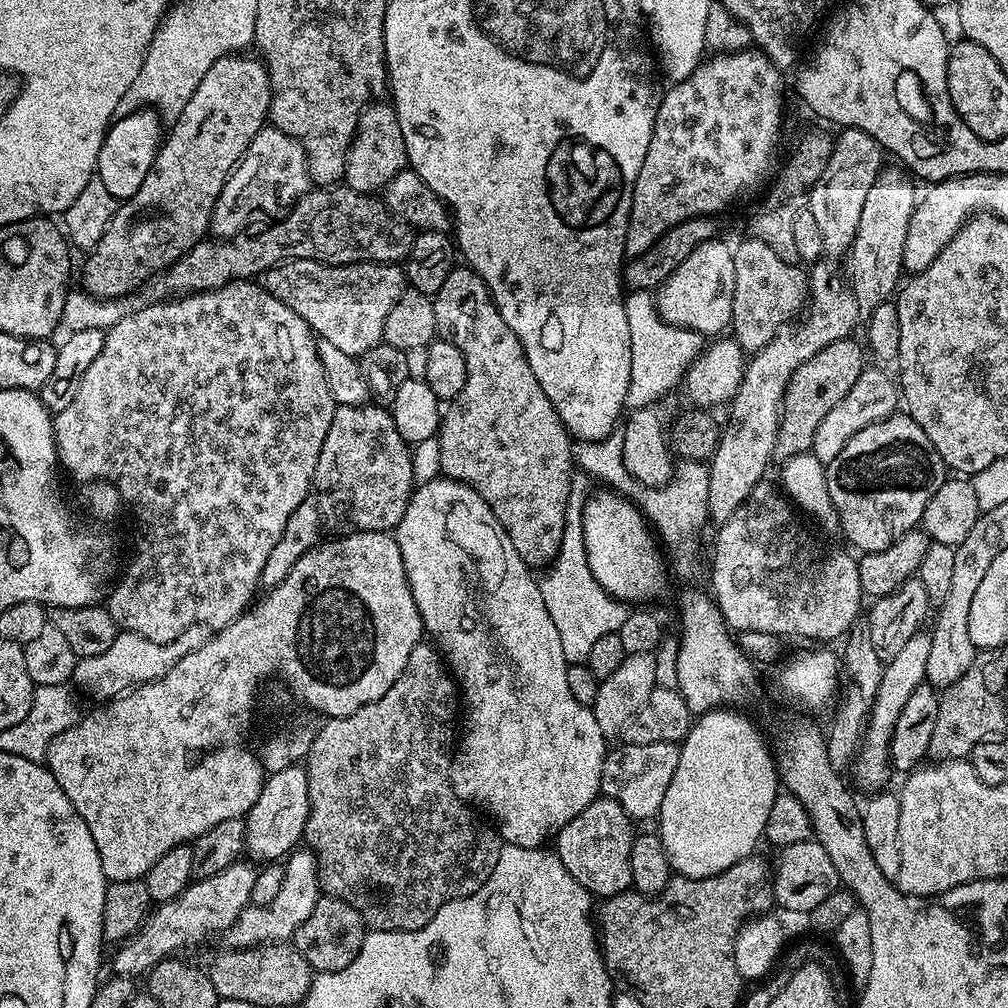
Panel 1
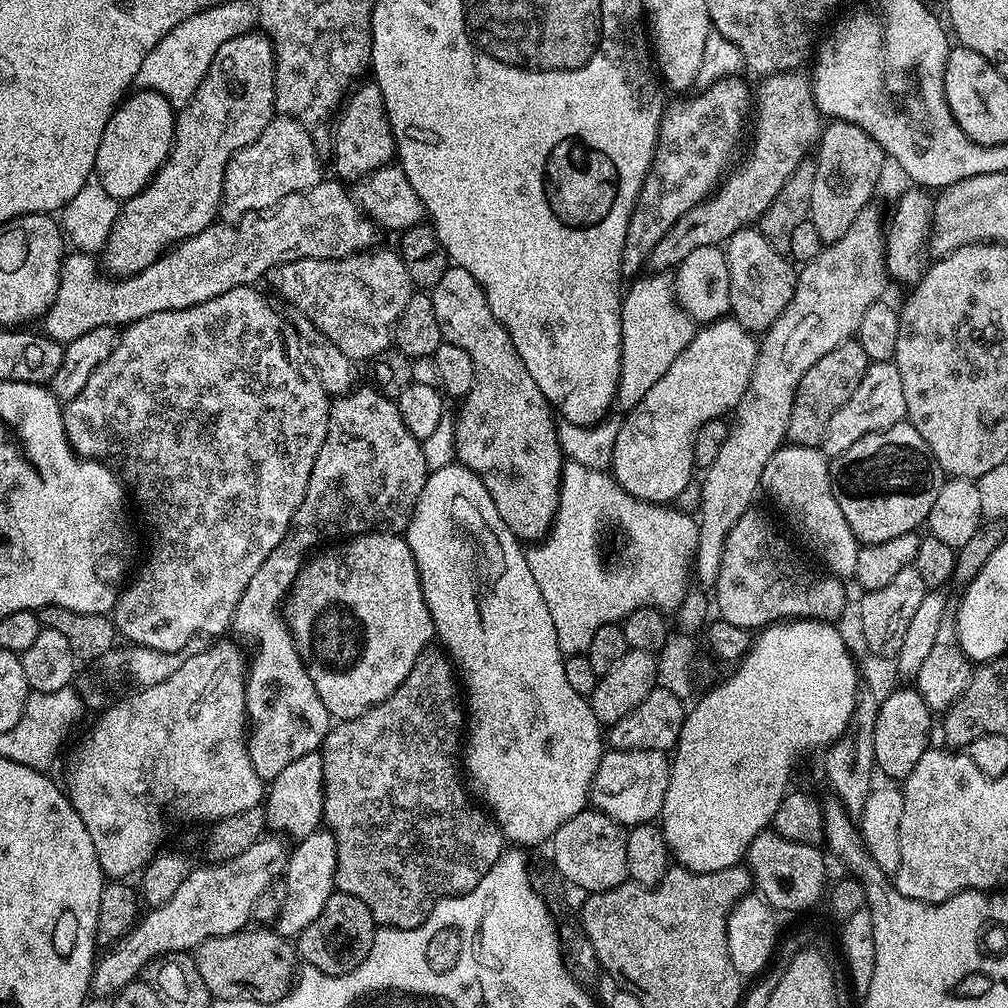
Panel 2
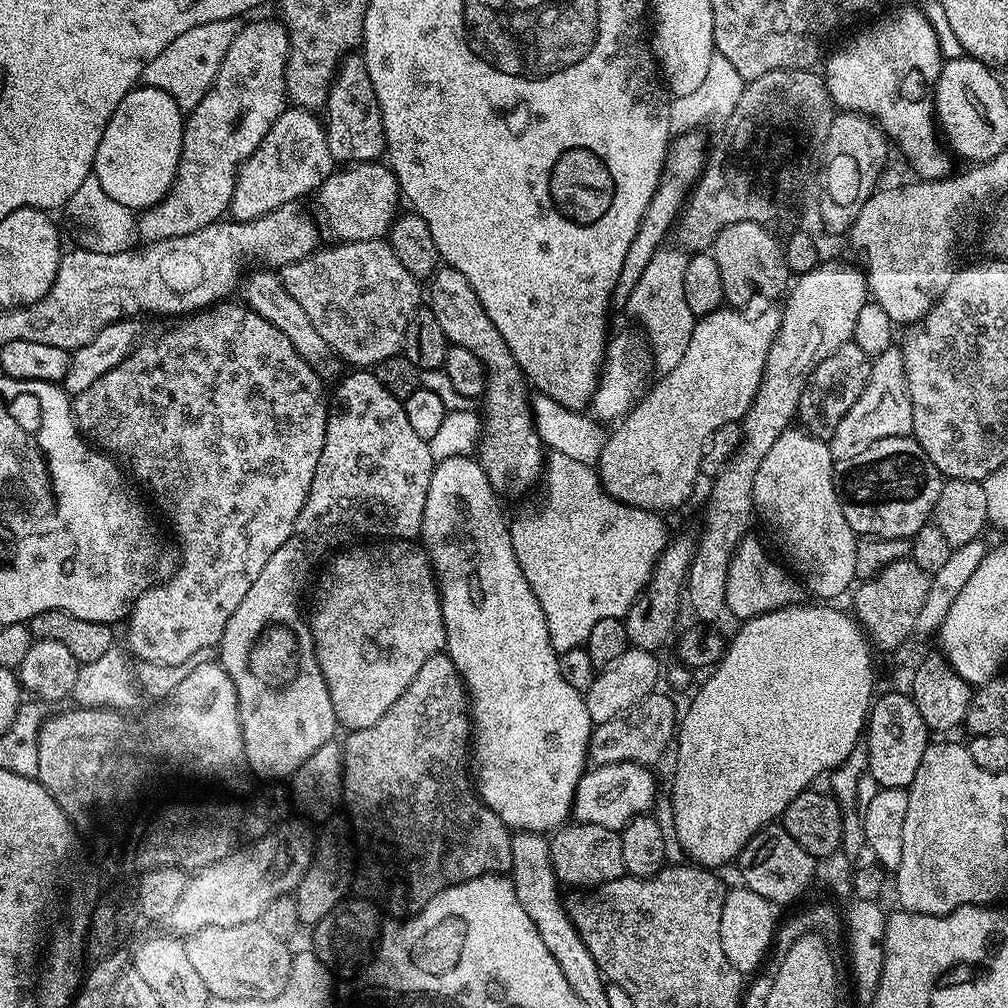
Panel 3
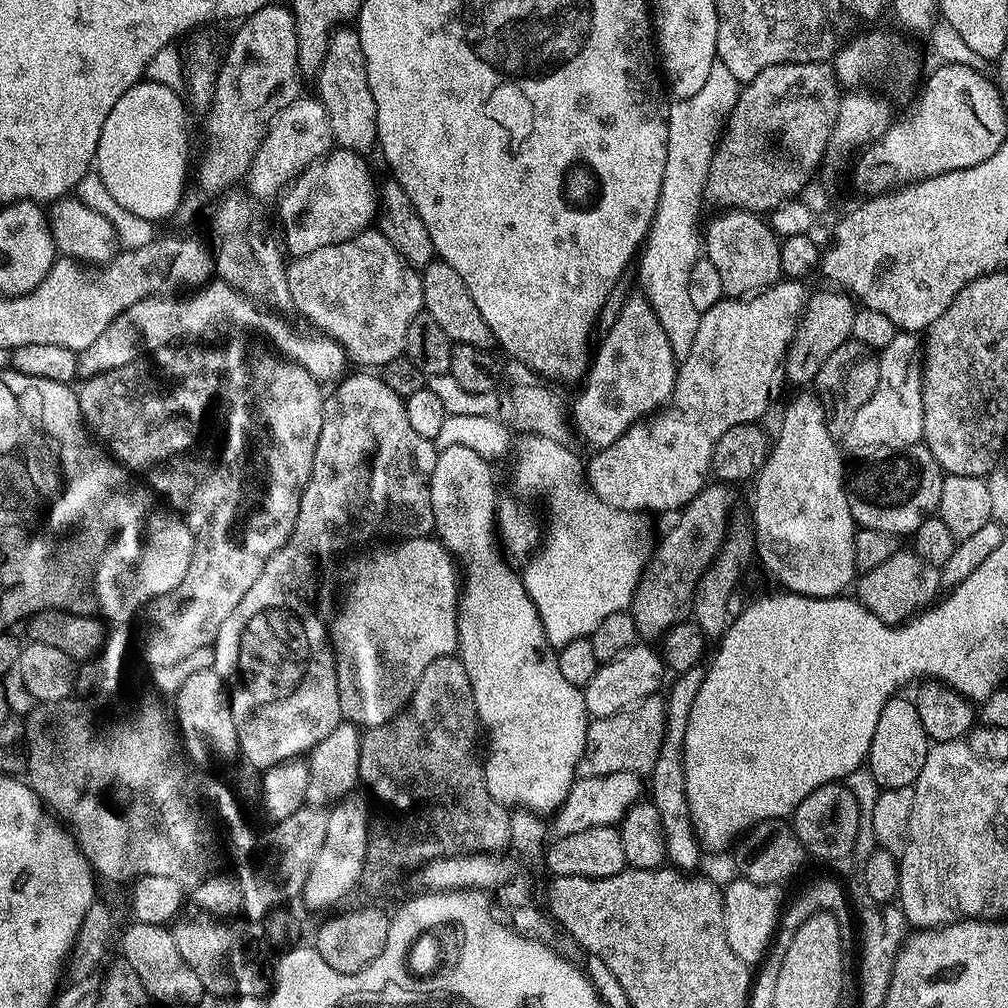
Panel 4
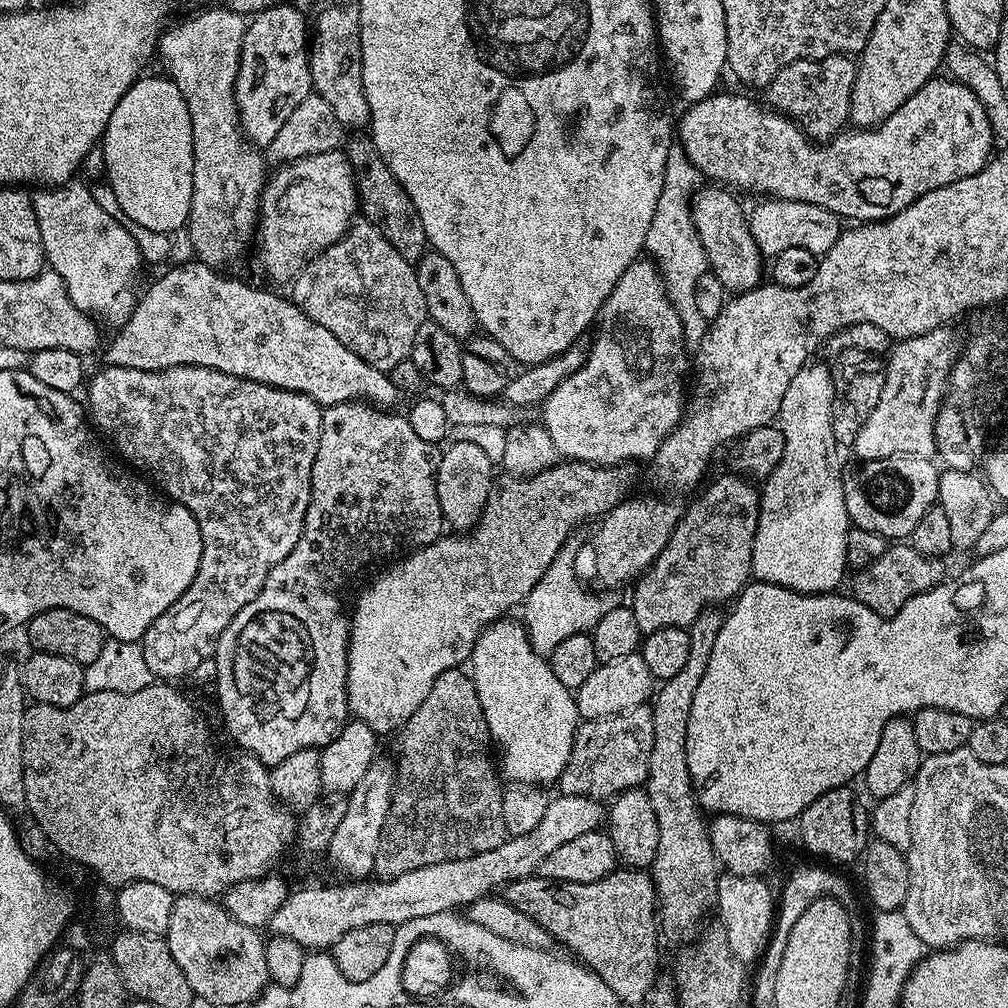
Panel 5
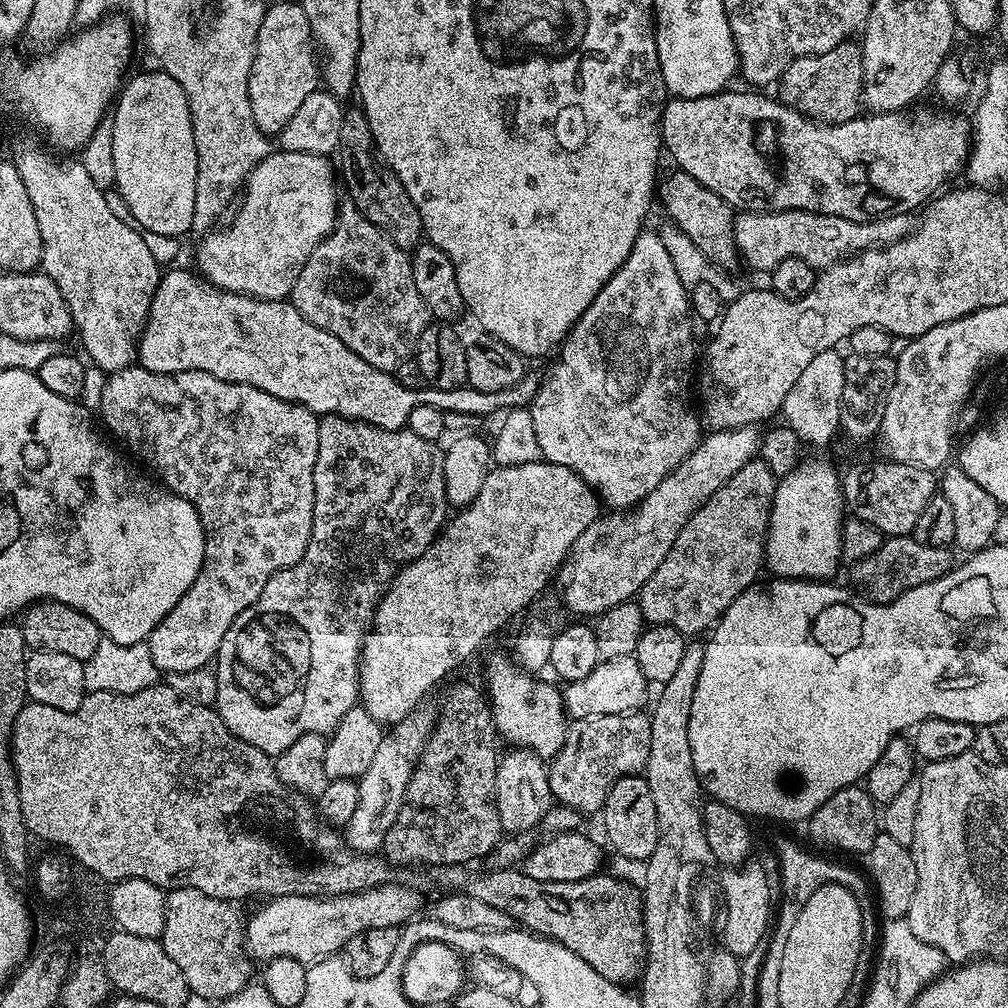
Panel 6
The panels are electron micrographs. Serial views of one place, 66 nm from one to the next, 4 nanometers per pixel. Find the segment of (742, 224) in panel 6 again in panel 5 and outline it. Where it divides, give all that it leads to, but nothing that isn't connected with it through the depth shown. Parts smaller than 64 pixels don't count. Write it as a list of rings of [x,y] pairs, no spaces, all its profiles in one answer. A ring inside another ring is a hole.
[[[766,198],[759,202],[753,210],[751,208],[748,217],[752,237],[760,248],[761,255],[765,257],[777,256],[782,250],[788,250],[793,246],[799,246],[821,256],[827,253],[840,237],[841,217],[824,207],[816,206],[814,203],[798,202],[797,199]]]

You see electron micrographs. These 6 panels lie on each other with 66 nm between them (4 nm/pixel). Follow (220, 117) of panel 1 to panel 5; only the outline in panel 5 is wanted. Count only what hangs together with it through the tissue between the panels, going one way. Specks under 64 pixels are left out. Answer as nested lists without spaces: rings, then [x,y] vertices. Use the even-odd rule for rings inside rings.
[[[277,2],[272,8],[264,8],[247,21],[242,46],[240,65],[236,75],[236,107],[240,109],[240,128],[245,136],[257,146],[274,142],[274,134],[282,130],[282,122],[294,114],[302,98],[313,95],[312,75],[308,58],[310,55],[310,24],[292,4]]]

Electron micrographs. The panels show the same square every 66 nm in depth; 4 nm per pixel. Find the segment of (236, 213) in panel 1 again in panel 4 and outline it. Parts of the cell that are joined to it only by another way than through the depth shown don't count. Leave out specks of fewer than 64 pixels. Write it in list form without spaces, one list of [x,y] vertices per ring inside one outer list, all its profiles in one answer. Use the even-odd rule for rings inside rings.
[[[301,95],[299,100],[290,102],[290,106],[282,109],[270,126],[262,146],[258,146],[246,177],[246,191],[253,201],[275,201],[297,176],[332,151],[334,141],[330,118],[326,118],[326,110],[319,98],[309,96]]]

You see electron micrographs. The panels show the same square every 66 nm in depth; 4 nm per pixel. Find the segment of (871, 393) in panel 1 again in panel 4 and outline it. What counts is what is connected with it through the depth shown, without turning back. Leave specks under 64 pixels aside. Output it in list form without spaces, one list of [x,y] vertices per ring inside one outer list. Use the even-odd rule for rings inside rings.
[[[897,331],[894,342],[878,356],[880,373],[878,386],[870,394],[870,402],[854,414],[850,426],[844,431],[842,448],[849,457],[868,458],[881,450],[899,450],[919,445],[924,439],[924,406],[922,390],[922,344],[913,333]]]

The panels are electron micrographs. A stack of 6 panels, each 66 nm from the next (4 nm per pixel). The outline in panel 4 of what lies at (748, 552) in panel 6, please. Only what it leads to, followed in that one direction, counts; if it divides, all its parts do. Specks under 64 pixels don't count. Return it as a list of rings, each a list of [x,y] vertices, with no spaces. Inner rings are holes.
[[[723,482],[709,483],[682,509],[678,516],[680,521],[661,538],[660,545],[657,548],[655,545],[648,563],[644,565],[644,573],[640,576],[630,609],[634,618],[636,635],[641,641],[659,641],[660,637],[665,632],[669,632],[673,626],[685,623],[698,582],[704,577],[704,571],[712,565],[712,559],[724,547],[724,537],[728,534],[730,517],[733,515],[731,514],[732,492],[733,489]]]

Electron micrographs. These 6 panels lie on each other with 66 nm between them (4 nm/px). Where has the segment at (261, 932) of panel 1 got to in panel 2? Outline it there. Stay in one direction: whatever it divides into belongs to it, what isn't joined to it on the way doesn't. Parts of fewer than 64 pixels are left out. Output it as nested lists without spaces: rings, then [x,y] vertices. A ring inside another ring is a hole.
[[[327,830],[312,832],[304,840],[299,841],[295,847],[291,849],[288,860],[286,903],[282,905],[280,917],[274,922],[275,931],[285,938],[299,937],[300,932],[306,930],[306,926],[310,926],[310,922],[314,922],[318,914],[322,914],[322,906],[326,906],[326,898],[330,898],[336,891],[336,839],[332,837],[331,832]]]

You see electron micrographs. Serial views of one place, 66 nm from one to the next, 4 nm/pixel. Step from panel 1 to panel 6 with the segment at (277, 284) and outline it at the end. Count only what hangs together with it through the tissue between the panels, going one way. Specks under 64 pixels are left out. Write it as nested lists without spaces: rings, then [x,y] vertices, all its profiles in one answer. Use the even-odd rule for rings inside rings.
[[[344,202],[339,205],[336,224],[332,227],[332,233],[316,247],[314,254],[310,254],[306,266],[302,266],[302,274],[298,274],[298,282],[294,282],[290,303],[307,320],[314,322],[314,326],[334,334],[334,338],[338,338],[338,342],[342,342],[347,348],[354,350],[354,354],[358,354],[358,358],[370,362],[370,366],[374,366],[383,372],[395,373],[397,366],[402,362],[406,362],[415,353],[418,338],[422,334],[422,330],[426,330],[426,326],[430,323],[426,302],[422,302],[422,294],[418,294],[418,286],[414,286],[414,274],[412,273],[412,261],[409,253],[405,249],[394,246],[394,242],[390,242],[390,238],[386,238],[386,234],[382,234],[382,230],[378,230],[378,226],[371,224],[350,202]]]

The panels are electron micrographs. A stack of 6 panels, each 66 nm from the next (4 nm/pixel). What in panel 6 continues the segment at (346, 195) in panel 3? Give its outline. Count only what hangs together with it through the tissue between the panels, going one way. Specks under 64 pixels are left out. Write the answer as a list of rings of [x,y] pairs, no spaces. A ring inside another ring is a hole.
[[[269,151],[268,157],[258,162],[245,180],[232,221],[225,228],[217,227],[207,233],[197,246],[195,267],[199,275],[219,288],[240,292],[243,296],[288,300],[294,290],[294,282],[298,282],[298,274],[302,274],[302,266],[306,266],[310,254],[314,254],[316,247],[332,233],[336,224],[338,172],[330,161],[328,156],[309,152]]]

